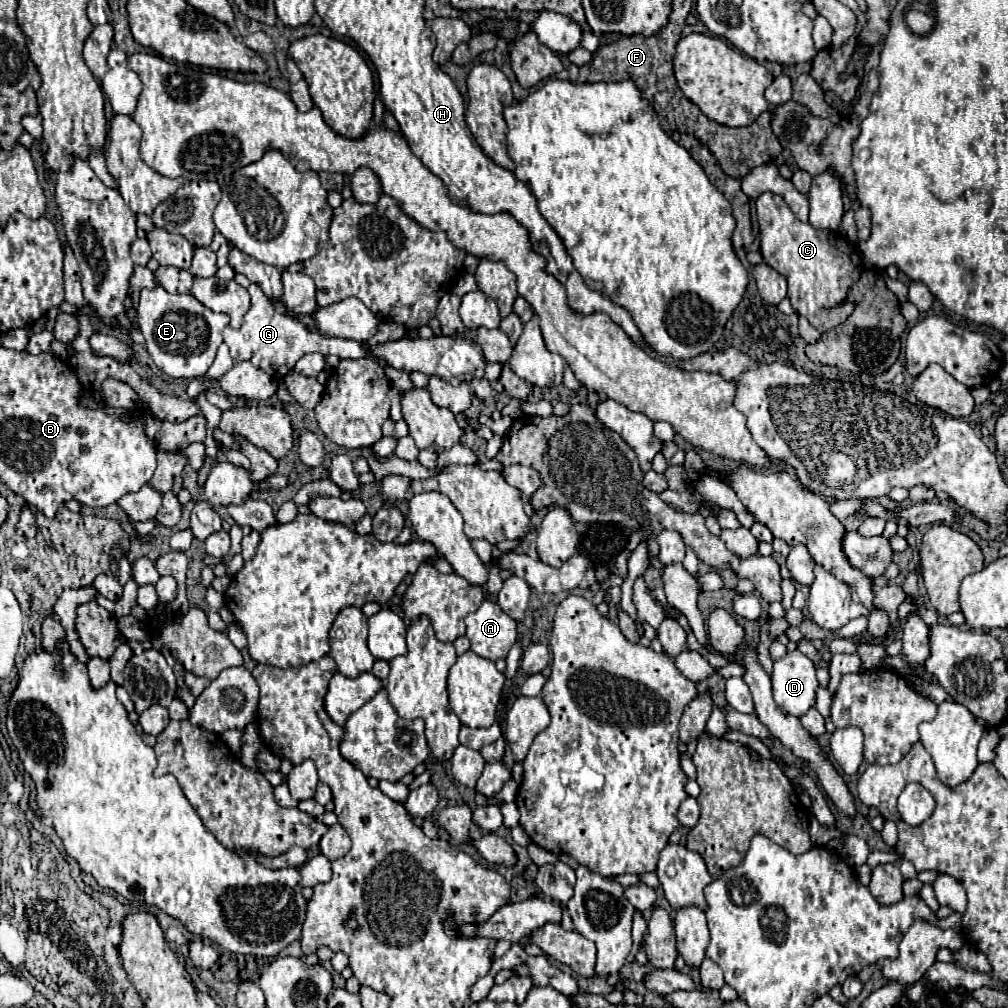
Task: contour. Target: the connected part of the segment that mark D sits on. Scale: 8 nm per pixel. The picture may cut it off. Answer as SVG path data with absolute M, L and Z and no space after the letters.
M798 650L776 660L772 672L772 690L776 704L784 712L796 718L804 716L816 704L818 692L816 668L812 660Z

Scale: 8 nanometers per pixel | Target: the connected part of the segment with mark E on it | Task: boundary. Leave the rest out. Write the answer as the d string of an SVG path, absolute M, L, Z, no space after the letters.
M162 286L140 290L138 328L144 334L146 350L154 364L172 378L204 376L222 344L222 330L228 326L226 314L204 308L192 294L170 294Z

